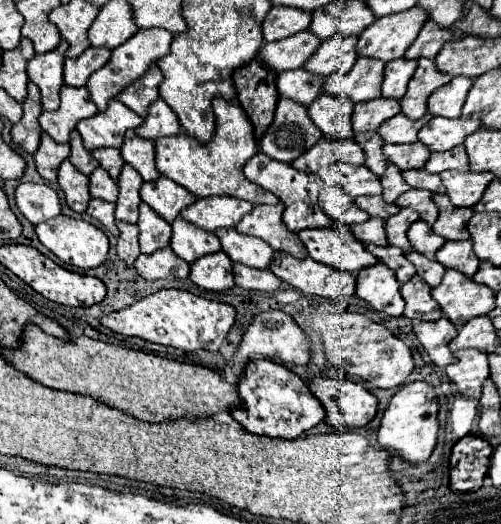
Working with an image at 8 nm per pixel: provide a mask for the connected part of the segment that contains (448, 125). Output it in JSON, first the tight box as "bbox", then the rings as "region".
{"bbox":[420,117,480,151],"region":[[[434,117],[424,129],[420,129],[420,141],[432,151],[448,151],[462,145],[464,139],[480,127],[478,119],[446,119]]]}

